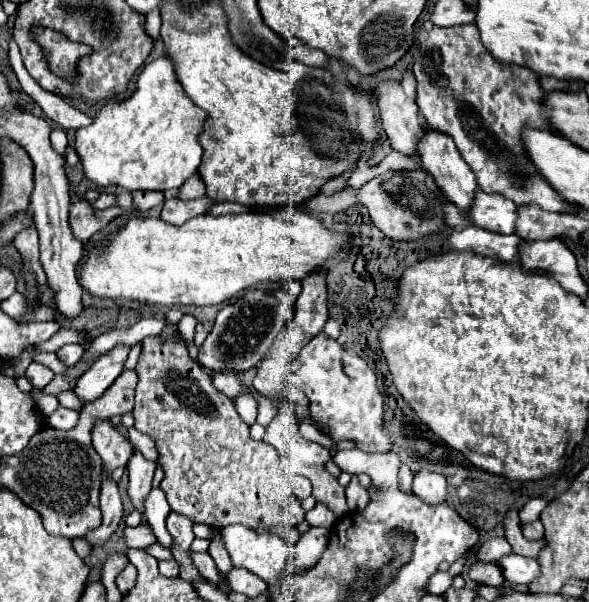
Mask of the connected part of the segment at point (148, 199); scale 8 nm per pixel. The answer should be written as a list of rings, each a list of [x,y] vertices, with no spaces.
[[[133,191],[133,199],[135,199],[135,209],[137,211],[147,211],[155,205],[163,205],[165,195],[161,191]]]

